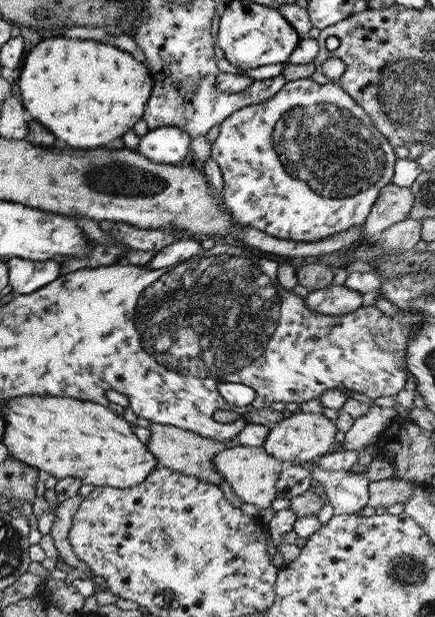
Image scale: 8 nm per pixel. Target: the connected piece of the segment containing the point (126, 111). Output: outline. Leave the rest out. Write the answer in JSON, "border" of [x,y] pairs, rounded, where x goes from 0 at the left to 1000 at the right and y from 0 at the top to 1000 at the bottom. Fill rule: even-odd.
{"border":[[[101,62],[57,86],[39,138],[46,147],[41,159],[55,178],[74,185],[83,198],[115,207],[133,227],[147,227],[166,240],[221,240],[276,224],[303,207],[303,201],[326,188],[326,175],[347,151],[352,130],[326,97],[262,73],[244,68],[225,71],[216,65]]]}

